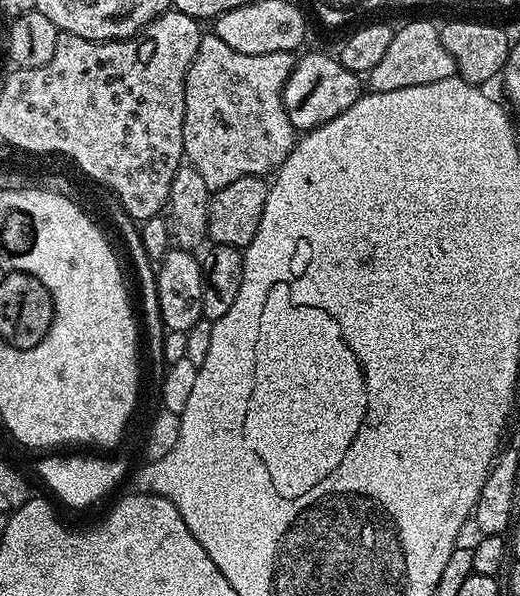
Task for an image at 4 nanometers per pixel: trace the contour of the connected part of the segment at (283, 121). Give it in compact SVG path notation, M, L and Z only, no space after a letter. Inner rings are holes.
M204 33L185 76L183 152L211 192L241 176L270 175L295 147L297 131L285 112L283 89L296 61L292 52L245 56L215 33Z

